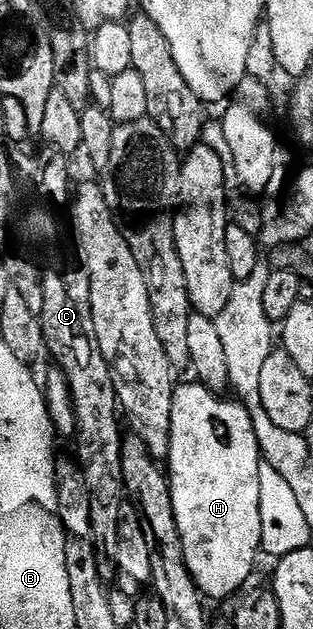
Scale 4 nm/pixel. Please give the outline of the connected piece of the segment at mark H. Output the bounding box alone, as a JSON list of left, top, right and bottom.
[166,383,262,595]

